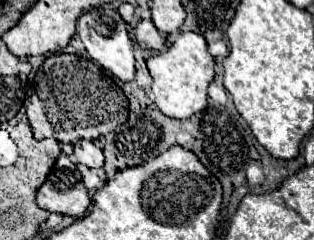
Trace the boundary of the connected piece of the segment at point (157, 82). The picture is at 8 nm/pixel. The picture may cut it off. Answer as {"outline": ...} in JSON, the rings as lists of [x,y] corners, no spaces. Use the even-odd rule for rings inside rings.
{"outline":[[[182,33],[170,49],[146,59],[154,79],[152,93],[156,107],[174,119],[188,119],[208,103],[208,85],[214,81],[214,59],[206,49],[206,39],[198,33]]]}

